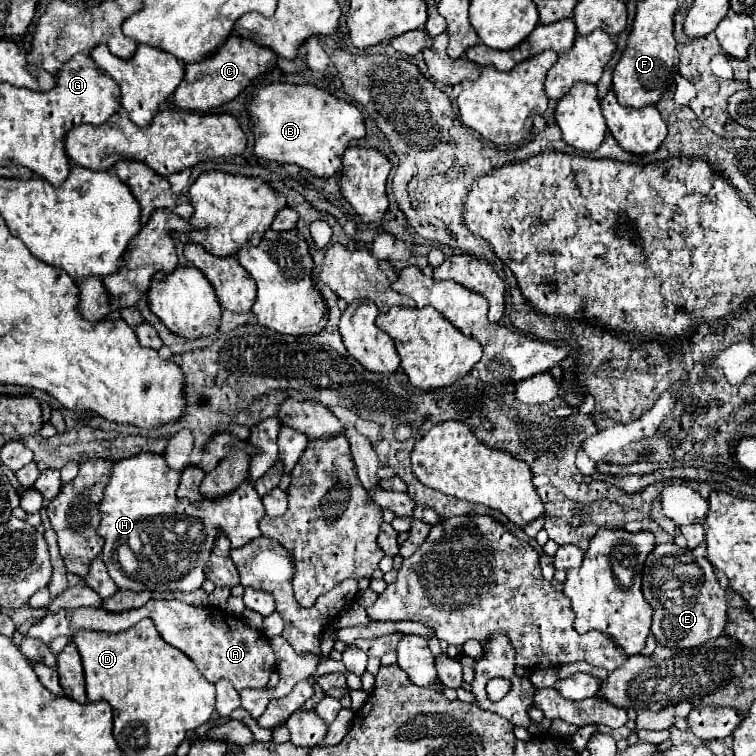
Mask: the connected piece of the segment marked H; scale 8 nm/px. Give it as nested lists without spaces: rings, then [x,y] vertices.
[[[267,418],[251,426],[251,436],[247,438],[247,442],[255,446],[249,466],[251,478],[247,478],[243,486],[237,486],[233,494],[227,494],[227,498],[207,502],[207,498],[201,496],[199,506],[187,502],[187,498],[177,498],[177,470],[171,470],[157,454],[139,452],[115,464],[99,508],[99,534],[105,538],[101,560],[113,582],[133,592],[195,592],[205,580],[203,568],[219,534],[225,534],[233,548],[241,548],[259,538],[259,522],[265,516],[265,508],[261,496],[255,492],[255,480],[259,480],[277,460],[279,430],[281,422],[277,418]]]

